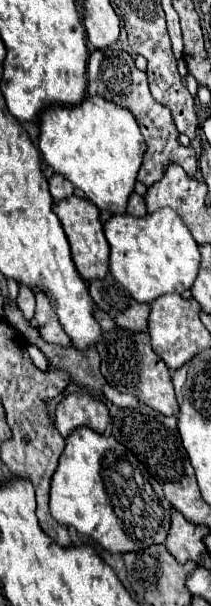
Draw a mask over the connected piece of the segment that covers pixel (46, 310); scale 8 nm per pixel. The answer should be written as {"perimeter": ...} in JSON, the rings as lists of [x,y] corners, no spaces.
{"perimeter":[[[36,289],[34,295],[36,295],[36,315],[34,315],[34,319],[38,321],[38,331],[40,331],[42,339],[48,341],[48,343],[64,345],[64,347],[70,345],[70,337],[64,333],[62,325],[58,323],[58,317],[52,309],[48,295],[40,289]]]}

